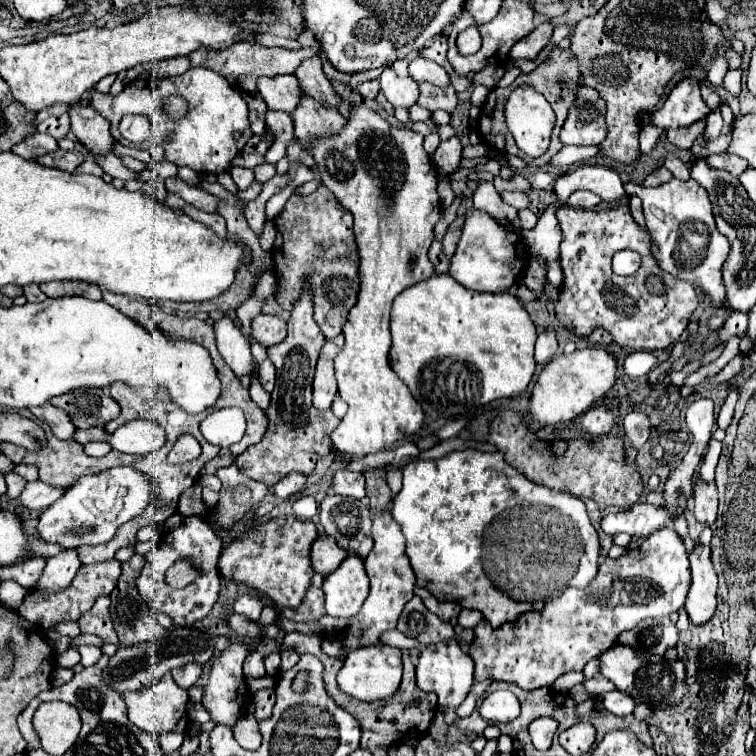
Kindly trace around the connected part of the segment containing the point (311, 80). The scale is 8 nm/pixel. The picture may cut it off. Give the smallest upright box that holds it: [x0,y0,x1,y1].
[295,57,343,107]

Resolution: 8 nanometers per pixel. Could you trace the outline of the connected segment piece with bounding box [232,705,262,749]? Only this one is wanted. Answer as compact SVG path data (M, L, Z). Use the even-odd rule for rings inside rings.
M253 705L247 707L247 715L232 729L234 737L241 747L257 749L262 743L259 725L253 719Z

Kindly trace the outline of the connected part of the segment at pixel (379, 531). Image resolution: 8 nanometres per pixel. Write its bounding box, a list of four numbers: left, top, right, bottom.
[277,511,415,657]

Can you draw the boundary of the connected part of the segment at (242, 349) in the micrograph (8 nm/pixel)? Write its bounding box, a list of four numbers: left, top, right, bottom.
[215,317,253,377]

